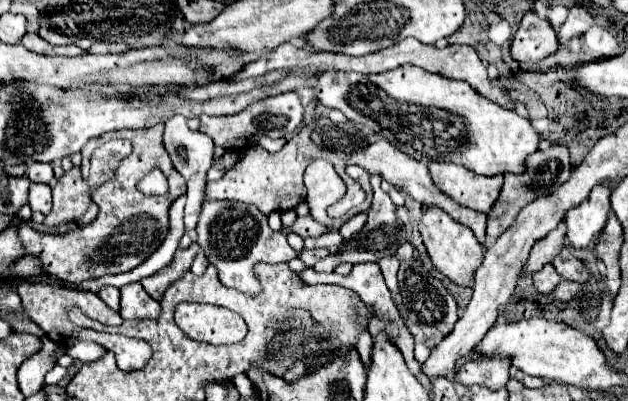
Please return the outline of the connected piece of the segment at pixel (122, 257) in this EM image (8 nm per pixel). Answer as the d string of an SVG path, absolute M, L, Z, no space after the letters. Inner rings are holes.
M157 123L155 127L149 127L149 129L119 129L119 131L111 131L111 133L89 139L87 145L81 149L83 153L81 173L85 179L89 177L91 153L95 149L95 143L101 143L101 139L103 141L129 139L133 143L133 153L119 163L119 169L107 183L91 191L92 201L99 205L97 219L89 225L79 225L77 229L65 235L39 233L27 225L17 227L19 241L25 253L41 261L43 273L49 273L51 277L65 281L69 285L79 285L85 279L97 279L103 275L125 273L141 265L155 251L155 247L159 247L163 239L167 237L169 205L179 196L185 195L187 191L185 179L179 175L179 171L175 171L163 147L163 123ZM153 167L161 169L169 181L169 191L159 197L147 197L135 189L137 181Z

